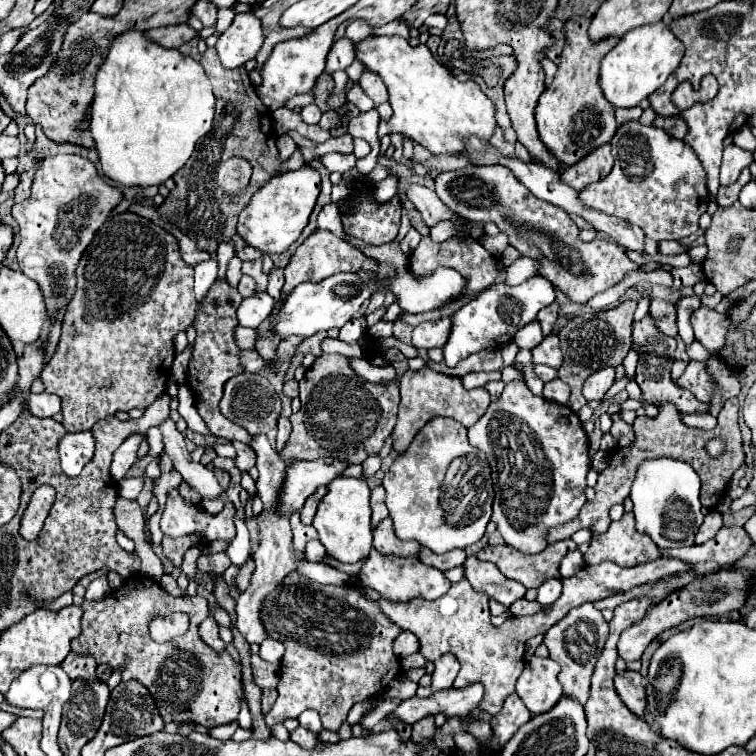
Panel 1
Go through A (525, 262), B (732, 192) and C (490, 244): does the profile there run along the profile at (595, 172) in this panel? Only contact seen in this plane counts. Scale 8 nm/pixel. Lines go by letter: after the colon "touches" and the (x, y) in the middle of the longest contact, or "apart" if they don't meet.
A: apart
B: apart
C: apart

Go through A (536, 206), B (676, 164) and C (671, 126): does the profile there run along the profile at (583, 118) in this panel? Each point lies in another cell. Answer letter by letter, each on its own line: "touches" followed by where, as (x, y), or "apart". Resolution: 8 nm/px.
A: apart
B: touches (614, 133)
C: apart

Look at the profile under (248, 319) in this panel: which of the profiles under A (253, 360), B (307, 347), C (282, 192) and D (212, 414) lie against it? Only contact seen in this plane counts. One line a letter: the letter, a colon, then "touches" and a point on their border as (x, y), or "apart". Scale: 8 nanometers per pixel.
A: apart
B: apart
C: apart
D: touches (236, 310)

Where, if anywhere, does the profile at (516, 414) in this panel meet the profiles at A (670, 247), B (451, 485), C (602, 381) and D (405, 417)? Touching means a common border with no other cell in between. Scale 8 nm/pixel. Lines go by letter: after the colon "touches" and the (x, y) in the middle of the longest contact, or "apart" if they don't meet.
A: apart
B: touches (489, 468)
C: apart
D: touches (481, 415)

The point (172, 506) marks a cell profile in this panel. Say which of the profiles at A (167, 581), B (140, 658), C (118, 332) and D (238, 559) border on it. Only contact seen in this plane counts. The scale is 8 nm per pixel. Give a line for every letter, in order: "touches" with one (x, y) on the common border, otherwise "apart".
A: apart
B: apart
C: apart
D: touches (235, 528)

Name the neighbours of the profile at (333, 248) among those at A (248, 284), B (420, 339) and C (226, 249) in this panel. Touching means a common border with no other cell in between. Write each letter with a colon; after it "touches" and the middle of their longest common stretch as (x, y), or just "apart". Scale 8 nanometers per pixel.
A: apart
B: apart
C: apart

